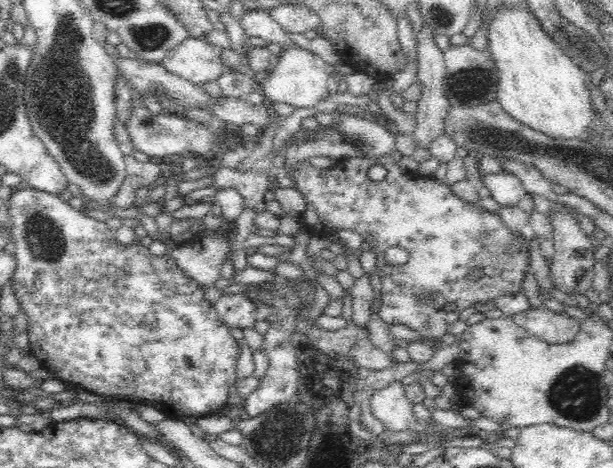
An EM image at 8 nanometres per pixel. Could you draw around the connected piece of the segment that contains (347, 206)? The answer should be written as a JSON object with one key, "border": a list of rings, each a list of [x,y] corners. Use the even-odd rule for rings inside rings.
{"border":[[[385,155],[382,158],[358,158],[358,157],[344,157],[343,160],[336,160],[335,163],[331,163],[326,169],[318,169],[311,163],[310,160],[305,160],[300,163],[300,168],[295,170],[291,175],[293,179],[294,188],[303,194],[305,201],[307,202],[305,211],[300,215],[301,227],[304,227],[311,236],[326,236],[328,238],[337,234],[340,229],[353,229],[357,231],[363,238],[363,242],[369,243],[373,254],[377,256],[377,267],[375,270],[376,274],[376,285],[377,285],[377,305],[376,311],[380,316],[380,319],[387,325],[406,325],[407,327],[417,332],[416,341],[440,341],[441,338],[448,334],[448,330],[453,326],[454,323],[460,320],[459,316],[462,311],[467,308],[473,307],[476,303],[487,303],[490,300],[495,300],[497,297],[514,295],[523,291],[523,277],[527,271],[530,270],[530,239],[529,236],[523,236],[520,240],[517,236],[505,226],[505,222],[501,219],[499,214],[485,211],[478,203],[467,203],[462,199],[459,199],[457,195],[451,191],[449,185],[445,182],[440,182],[432,177],[408,177],[406,174],[401,173],[399,165],[397,164],[397,156]],[[373,163],[381,163],[387,169],[387,175],[382,182],[373,182],[367,176],[367,171]],[[389,247],[401,247],[408,252],[409,263],[406,268],[392,268],[387,266],[385,262],[385,251]],[[472,272],[481,272],[483,276],[479,281],[472,281],[470,274]],[[449,303],[455,303],[457,305],[457,311],[445,311],[445,305]]]}

